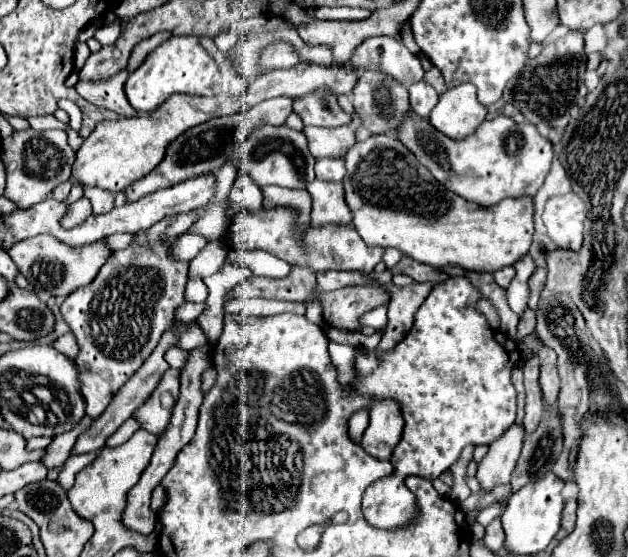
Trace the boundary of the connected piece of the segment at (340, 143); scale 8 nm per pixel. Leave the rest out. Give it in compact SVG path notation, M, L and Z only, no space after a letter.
M344 95L338 97L338 104L344 111L349 111L352 121L349 125L338 128L305 127L303 132L310 142L310 152L314 158L322 156L342 156L346 150L350 150L356 142L356 131L360 126L360 120L351 100Z

